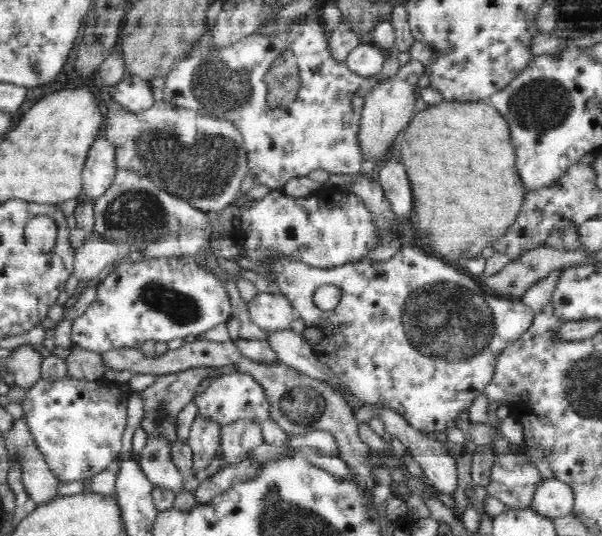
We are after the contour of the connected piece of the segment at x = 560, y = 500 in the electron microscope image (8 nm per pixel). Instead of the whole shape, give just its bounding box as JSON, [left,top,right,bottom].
[531,479,575,518]

